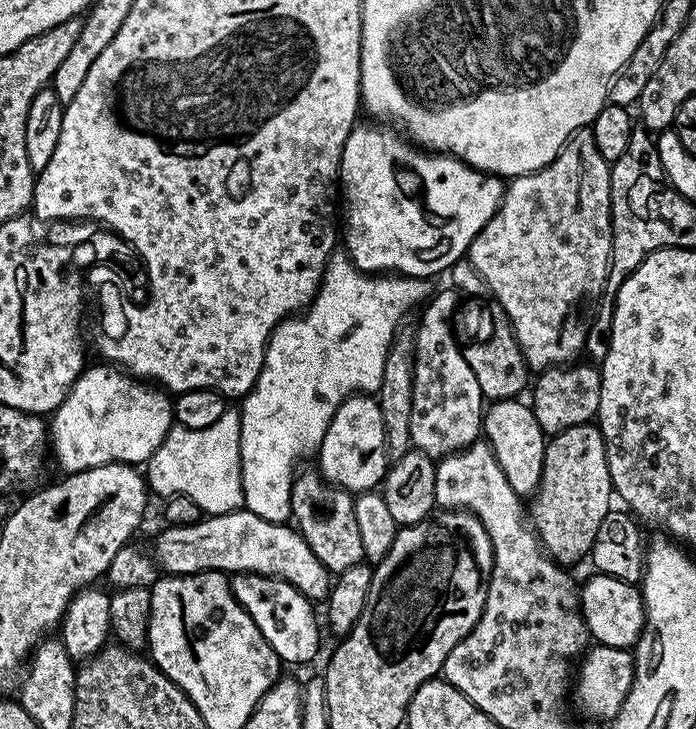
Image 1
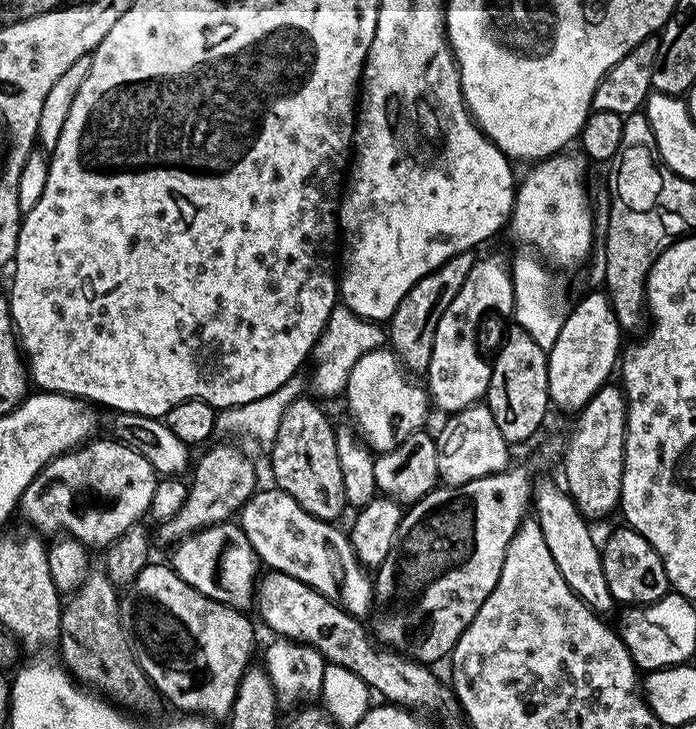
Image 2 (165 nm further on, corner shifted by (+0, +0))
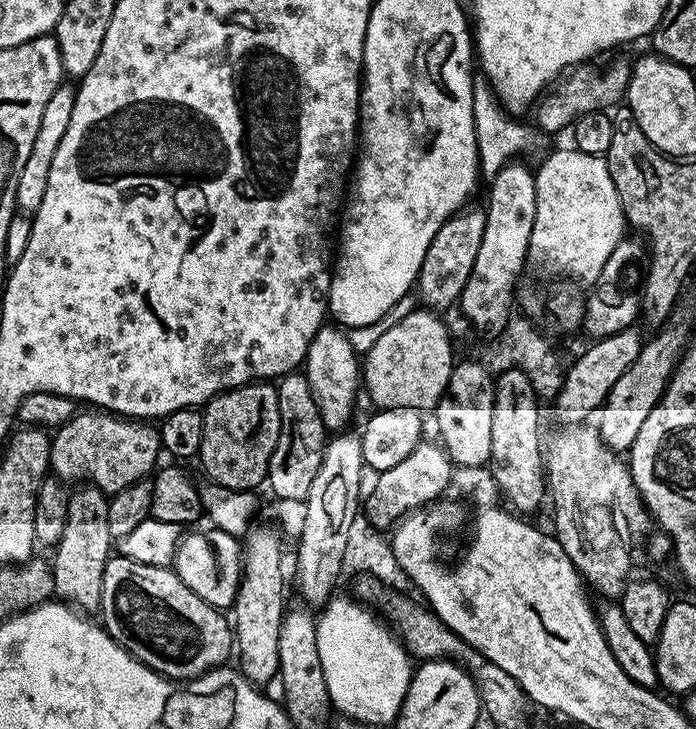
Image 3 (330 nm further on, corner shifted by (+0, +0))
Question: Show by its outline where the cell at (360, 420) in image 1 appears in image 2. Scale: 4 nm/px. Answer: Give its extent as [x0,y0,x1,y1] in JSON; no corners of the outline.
[346,347,430,453]

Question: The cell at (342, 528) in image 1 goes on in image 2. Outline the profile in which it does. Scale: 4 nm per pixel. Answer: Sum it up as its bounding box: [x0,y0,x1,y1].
[270,396,346,522]

